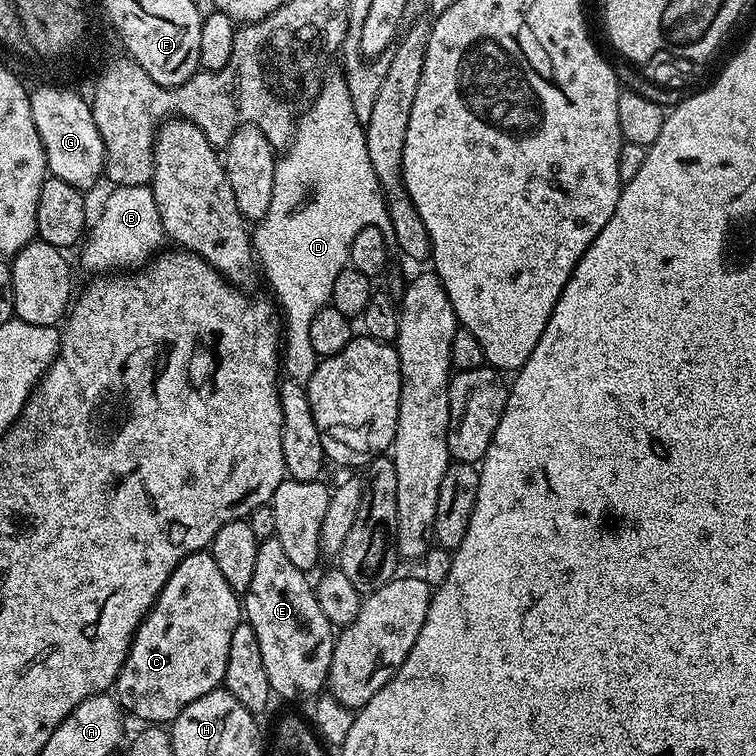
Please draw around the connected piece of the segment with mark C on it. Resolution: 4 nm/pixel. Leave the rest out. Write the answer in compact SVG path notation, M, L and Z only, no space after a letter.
M211 551L195 552L186 558L182 558L182 562L178 562L174 574L170 574L166 586L162 586L162 590L158 594L154 606L144 615L143 620L141 620L140 625L136 628L135 634L132 636L132 644L128 647L124 665L114 685L114 696L121 709L123 709L129 717L132 715L137 716L140 720L148 720L144 722L147 722L149 725L164 726L175 720L176 715L179 714L183 708L190 706L190 702L194 702L194 698L202 698L202 694L210 694L214 689L221 687L224 682L224 675L226 674L226 662L230 654L230 638L234 638L234 630L241 622L241 597L232 589L230 582L226 582L226 577L222 575L222 570L218 570L218 562L214 562Z

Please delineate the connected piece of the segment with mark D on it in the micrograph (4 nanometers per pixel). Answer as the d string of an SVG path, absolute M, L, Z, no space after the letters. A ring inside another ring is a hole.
M336 74L329 84L328 81L321 83L316 97L300 113L291 142L276 161L270 210L266 210L251 233L254 255L262 269L263 279L264 276L268 279L271 295L282 313L282 372L287 379L307 385L314 374L318 357L310 342L312 319L318 310L329 307L334 281L344 268L349 267L350 242L354 242L362 226L371 224L376 224L386 234L392 231L384 192L374 174L374 166L370 166L364 125L355 117L346 78Z

